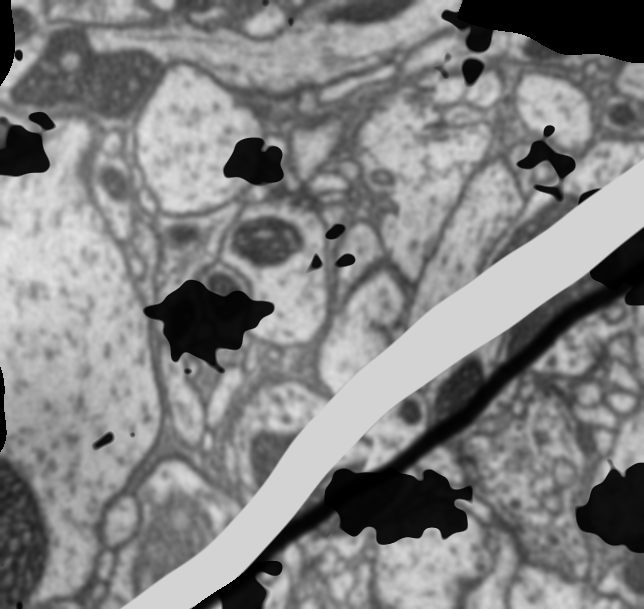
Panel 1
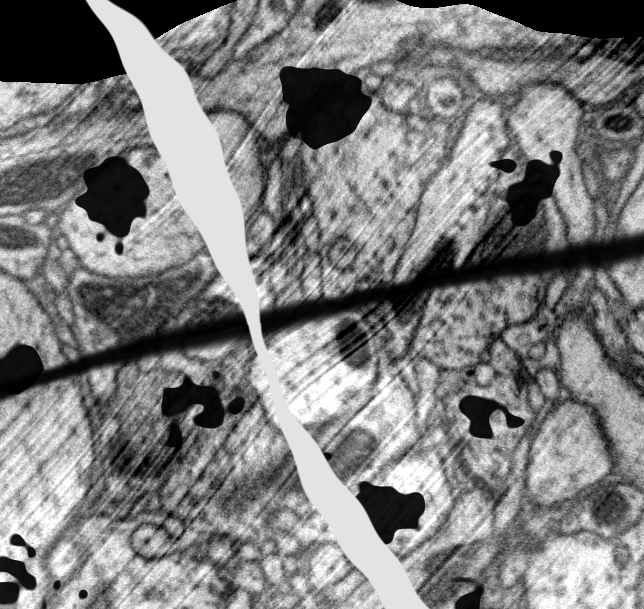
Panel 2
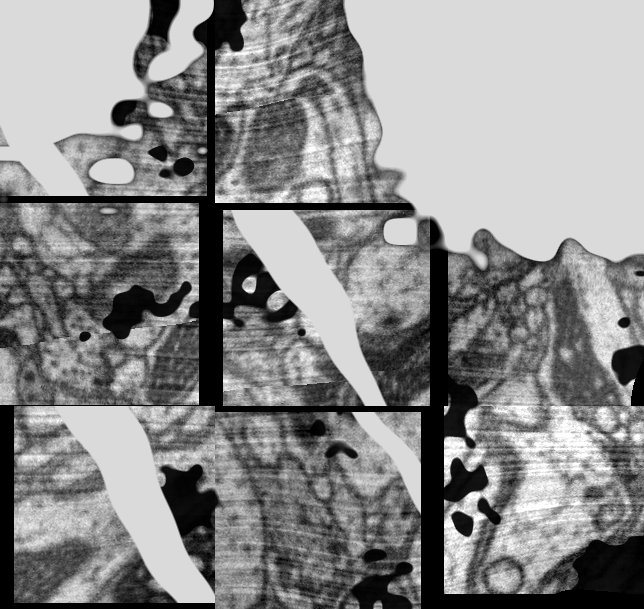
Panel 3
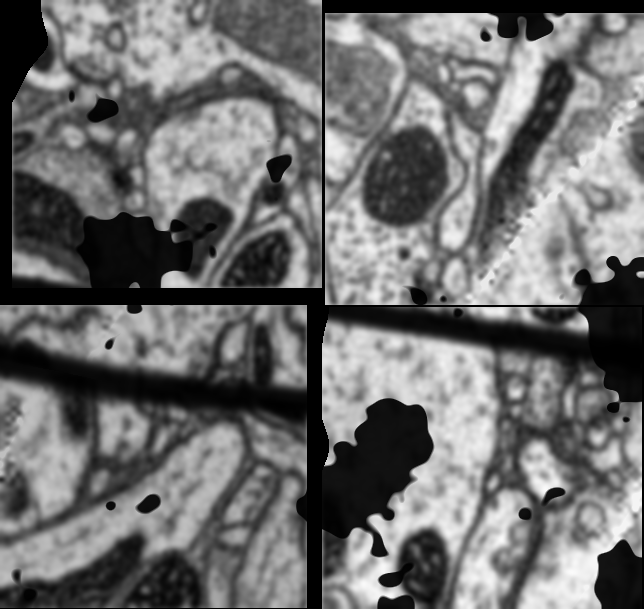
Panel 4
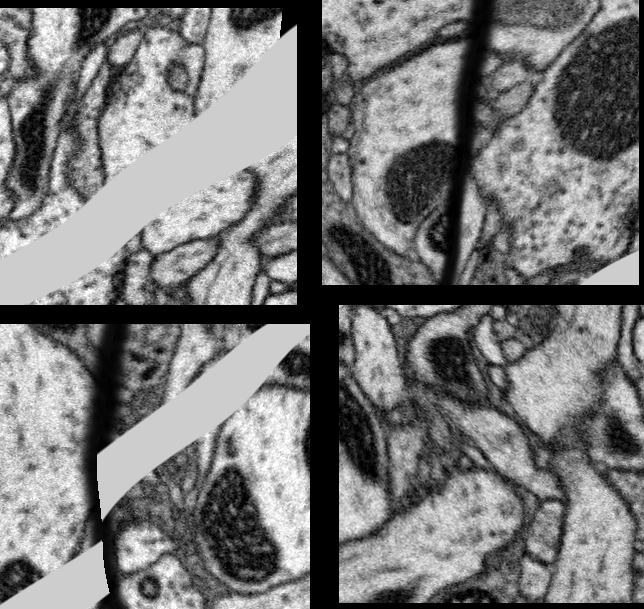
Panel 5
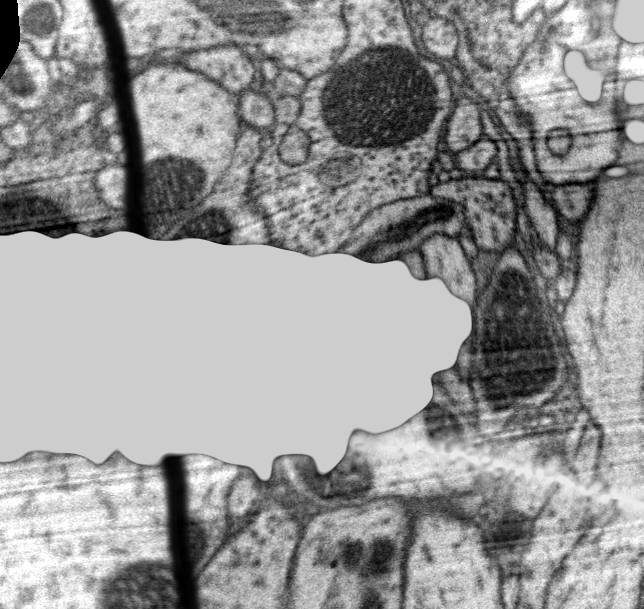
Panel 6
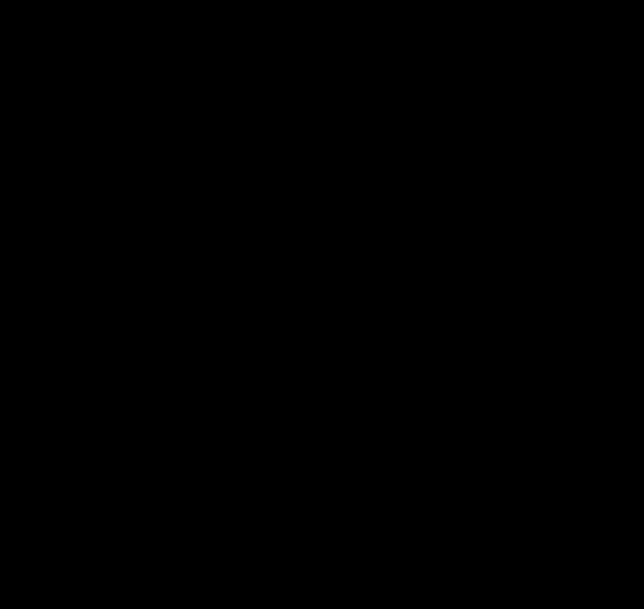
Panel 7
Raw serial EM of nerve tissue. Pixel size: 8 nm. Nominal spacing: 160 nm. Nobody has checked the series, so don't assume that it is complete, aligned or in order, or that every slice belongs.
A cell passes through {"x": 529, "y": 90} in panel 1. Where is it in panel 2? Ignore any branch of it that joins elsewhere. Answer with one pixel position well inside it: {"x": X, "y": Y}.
{"x": 547, "y": 122}

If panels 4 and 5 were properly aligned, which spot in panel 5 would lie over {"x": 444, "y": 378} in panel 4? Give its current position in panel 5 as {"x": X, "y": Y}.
{"x": 50, "y": 409}

